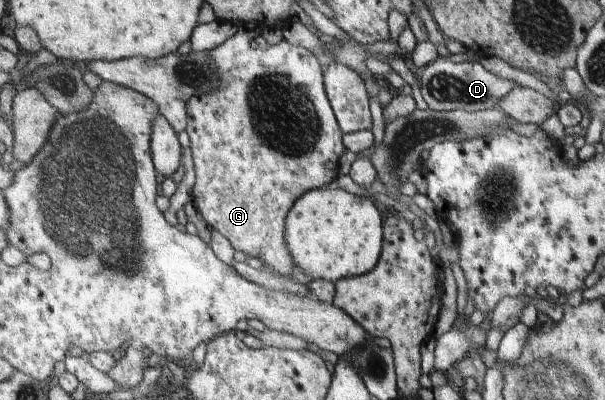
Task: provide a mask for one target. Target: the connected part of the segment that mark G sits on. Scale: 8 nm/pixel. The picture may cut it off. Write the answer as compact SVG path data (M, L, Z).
M250 21L248 24L239 26L239 31L230 40L211 50L211 59L217 66L217 73L221 78L221 86L206 95L192 97L187 104L189 123L186 131L191 136L193 162L197 172L197 180L190 185L193 190L191 192L192 198L194 202L197 202L197 206L209 228L216 228L224 236L227 236L236 250L246 252L250 257L258 258L264 265L280 275L288 276L294 270L294 266L297 265L286 236L288 213L302 195L306 195L311 190L320 189L322 186L328 187L330 182L336 180L336 177L340 174L338 162L340 162L340 158L342 158L342 154L346 152L347 148L343 141L343 129L339 125L339 120L327 95L323 73L324 66L319 61L319 57L310 52L310 50L294 46L285 40L282 40L277 45L269 46L266 50L261 50L259 47L254 49L252 42L261 35L261 31L262 27L260 25Z

